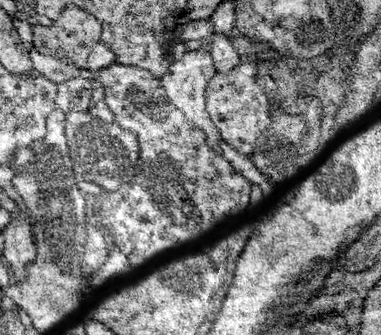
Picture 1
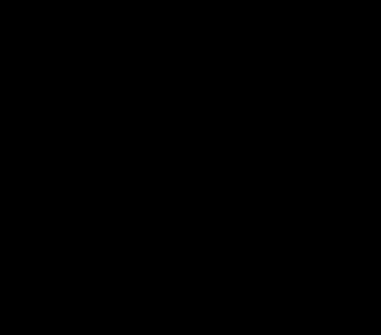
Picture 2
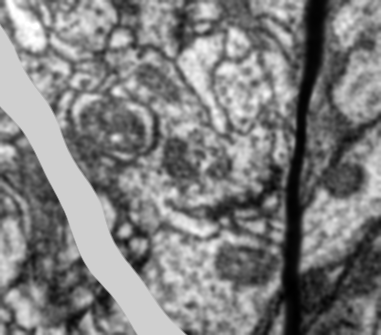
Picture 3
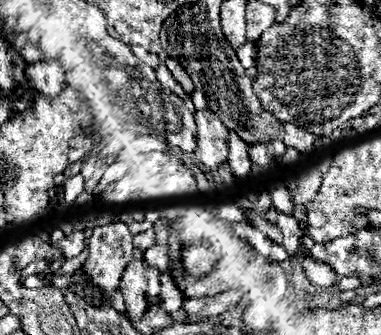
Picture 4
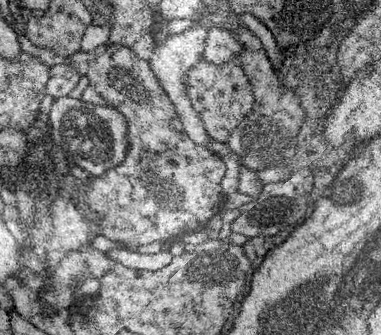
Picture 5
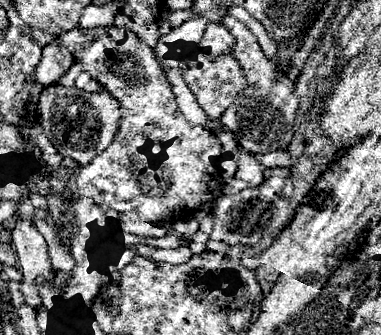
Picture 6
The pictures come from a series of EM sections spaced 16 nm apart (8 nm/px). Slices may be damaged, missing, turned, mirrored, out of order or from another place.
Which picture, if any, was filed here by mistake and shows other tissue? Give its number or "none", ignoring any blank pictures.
4

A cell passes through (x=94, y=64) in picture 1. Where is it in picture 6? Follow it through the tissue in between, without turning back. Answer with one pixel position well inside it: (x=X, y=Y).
(x=96, y=15)

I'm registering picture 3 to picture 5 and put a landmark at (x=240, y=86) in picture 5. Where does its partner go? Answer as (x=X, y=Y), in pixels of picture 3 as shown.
(x=257, y=80)

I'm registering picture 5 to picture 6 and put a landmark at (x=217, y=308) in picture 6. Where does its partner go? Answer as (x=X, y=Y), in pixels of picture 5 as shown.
(x=212, y=283)

